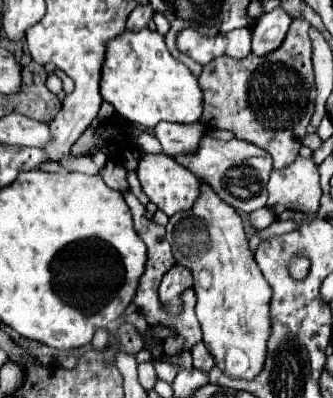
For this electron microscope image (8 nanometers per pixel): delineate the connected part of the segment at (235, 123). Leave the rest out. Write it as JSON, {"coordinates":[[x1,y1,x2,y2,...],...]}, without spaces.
{"coordinates":[[293,18,291,28,283,40,283,44,267,54,267,56,255,56,249,54,241,60,231,58,231,56,219,56,207,66,203,66,203,74,199,76,199,86,203,90,203,114,201,114,201,124,205,128,221,128,229,130,235,134,235,138,247,140,265,152,271,154,273,158,273,168,283,170,289,166,303,144,305,130,311,122,313,110,315,110,315,76,313,76,313,66,311,66,311,40,309,40,309,28,311,24,303,18]]}

